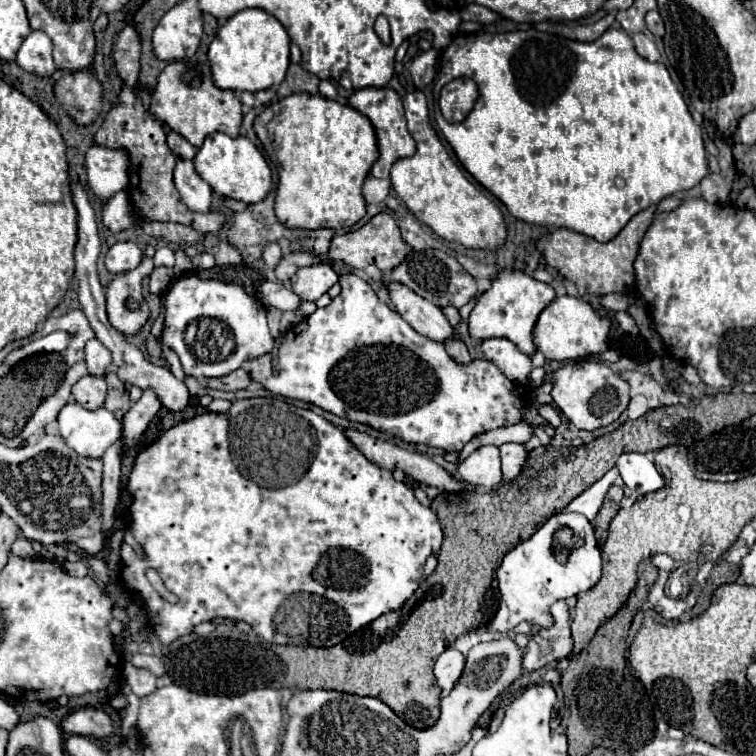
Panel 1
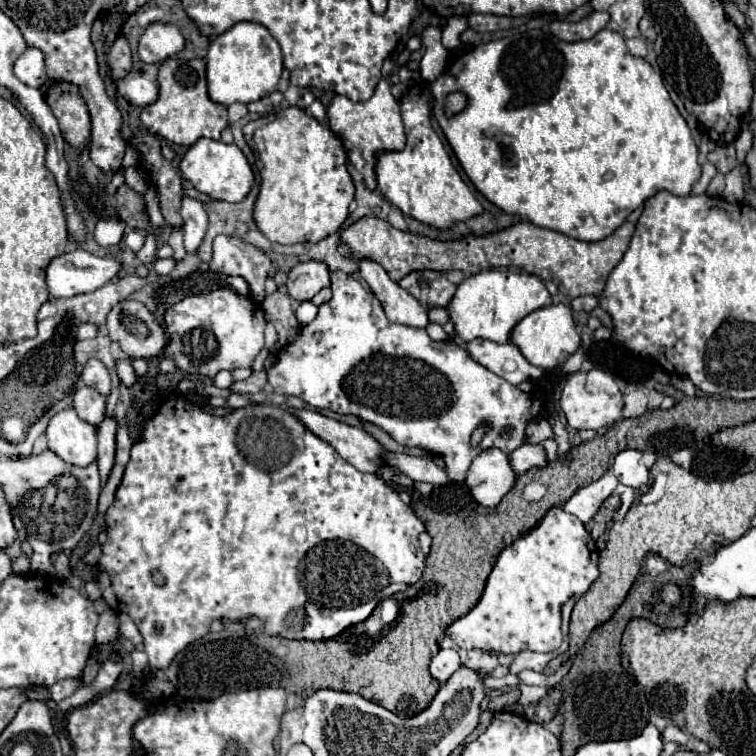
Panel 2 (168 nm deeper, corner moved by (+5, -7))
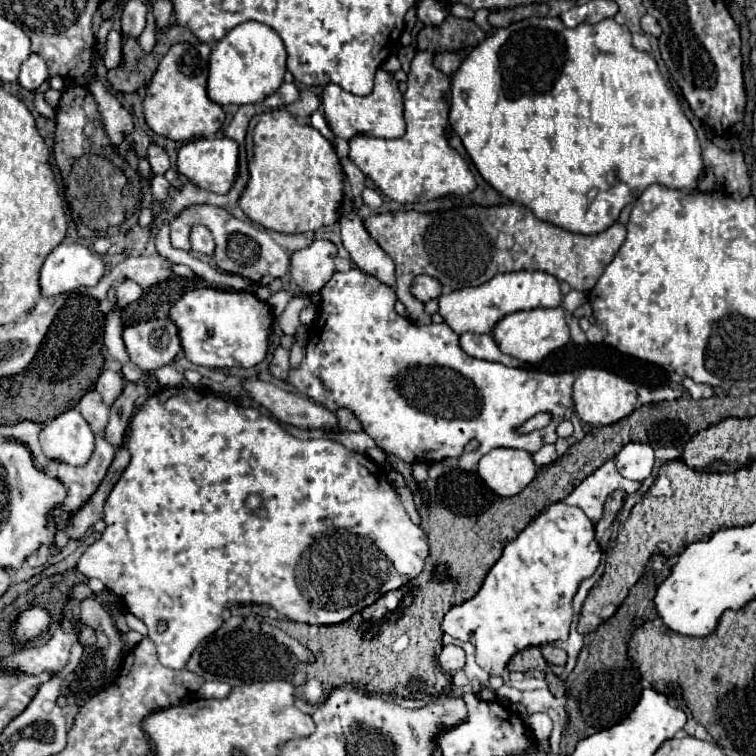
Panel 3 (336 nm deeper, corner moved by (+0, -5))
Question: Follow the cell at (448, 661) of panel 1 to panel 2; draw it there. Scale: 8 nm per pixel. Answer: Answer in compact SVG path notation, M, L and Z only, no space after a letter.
M440 649L440 653L438 653L436 657L432 657L430 675L432 675L440 685L444 685L458 667L460 667L458 653L456 653L454 649Z

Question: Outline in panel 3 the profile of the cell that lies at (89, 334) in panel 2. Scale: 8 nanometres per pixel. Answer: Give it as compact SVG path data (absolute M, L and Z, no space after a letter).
M125 281L125 283L121 283L121 285L117 287L117 299L119 299L117 303L119 303L121 309L123 309L125 305L137 301L141 295L143 295L143 289L141 289L139 285L135 285L135 281Z

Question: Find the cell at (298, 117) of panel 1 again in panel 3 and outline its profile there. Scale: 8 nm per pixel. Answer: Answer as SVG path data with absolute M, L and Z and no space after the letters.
M273 109L254 116L248 126L245 148L249 169L247 189L239 197L239 207L243 213L265 227L267 231L277 231L283 235L317 231L323 225L333 225L339 219L339 203L343 197L343 173L339 157L333 145L313 127L297 125L295 117L285 109Z

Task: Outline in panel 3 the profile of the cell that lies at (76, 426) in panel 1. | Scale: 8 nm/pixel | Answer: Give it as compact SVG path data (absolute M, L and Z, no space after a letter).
M77 407L45 423L41 435L43 453L67 465L85 465L95 447L95 435Z

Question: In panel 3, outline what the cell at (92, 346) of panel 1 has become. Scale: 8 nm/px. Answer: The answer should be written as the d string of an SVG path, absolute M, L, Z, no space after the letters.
M105 369L105 371L101 373L101 377L99 377L95 389L97 389L99 395L103 397L103 403L111 407L113 401L115 401L115 399L121 395L121 391L123 391L123 377L121 377L121 373L111 371L111 369Z

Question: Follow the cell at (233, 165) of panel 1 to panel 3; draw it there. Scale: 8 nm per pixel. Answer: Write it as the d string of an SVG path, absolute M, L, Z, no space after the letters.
M211 137L211 139L193 139L185 143L177 153L177 169L181 175L185 175L189 181L199 185L201 189L213 191L213 193L227 193L235 181L237 175L237 143L229 137Z

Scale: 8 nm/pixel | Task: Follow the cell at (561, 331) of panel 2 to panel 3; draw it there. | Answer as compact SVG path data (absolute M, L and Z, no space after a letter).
M561 307L529 309L529 311L515 311L511 315L501 317L491 329L491 337L495 339L495 343L505 355L511 355L523 363L539 363L551 351L563 347L569 341L569 327Z

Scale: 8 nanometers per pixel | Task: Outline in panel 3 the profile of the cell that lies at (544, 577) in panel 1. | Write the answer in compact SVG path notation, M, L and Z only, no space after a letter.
M559 501L559 503L553 503L553 505L547 507L543 513L539 513L537 519L533 519L533 521L531 521L531 523L517 535L517 539L513 539L511 543L505 545L503 555L497 559L497 563L495 563L495 565L491 567L491 571L487 573L487 577L485 577L481 589L477 591L477 595L471 597L469 601L463 601L463 603L459 603L459 605L453 605L453 607L445 613L443 623L441 623L441 629L443 629L443 633L451 635L453 639L459 639L459 641L471 641L471 643L475 645L475 657L477 657L477 663L479 663L489 675L493 675L493 677L501 677L503 671L505 671L505 665L509 663L509 659L511 659L515 653L523 651L525 647L541 647L541 645L549 645L549 643L565 641L565 639L567 639L567 635L569 635L569 625L571 625L571 619L573 619L571 599L573 599L573 595L577 593L579 583L595 573L599 561L601 561L601 547L599 547L599 543L595 541L595 527L593 527L593 523L589 521L589 517L587 517L579 507L571 507L571 505L565 505L565 503L561 503L561 501Z

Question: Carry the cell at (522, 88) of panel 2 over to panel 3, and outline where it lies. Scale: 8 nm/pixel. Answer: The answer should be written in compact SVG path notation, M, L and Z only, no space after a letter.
M529 17L507 27L497 27L489 37L485 37L461 63L451 79L451 107L449 107L449 125L461 137L469 157L473 159L481 177L497 189L503 197L529 207L535 217L553 223L571 233L601 233L609 225L613 225L621 213L621 209L633 203L643 189L653 183L693 191L697 187L699 175L703 171L701 161L701 145L695 135L693 125L685 117L675 93L667 87L665 79L659 73L655 59L649 53L637 51L631 45L631 31L625 25L617 25L613 19L603 19L597 25L577 25L573 29L565 27L559 17Z

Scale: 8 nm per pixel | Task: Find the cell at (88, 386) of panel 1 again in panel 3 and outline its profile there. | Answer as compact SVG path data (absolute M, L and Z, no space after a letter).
M89 391L81 401L79 401L79 411L85 417L85 421L89 423L89 427L93 429L95 435L101 435L103 429L107 427L109 421L109 407L103 403L103 399L99 397L97 391Z

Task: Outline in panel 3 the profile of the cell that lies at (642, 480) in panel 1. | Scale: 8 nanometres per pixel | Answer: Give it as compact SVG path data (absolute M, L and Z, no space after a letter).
M627 443L615 455L619 473L633 481L645 481L653 473L653 461L653 449L647 443Z

